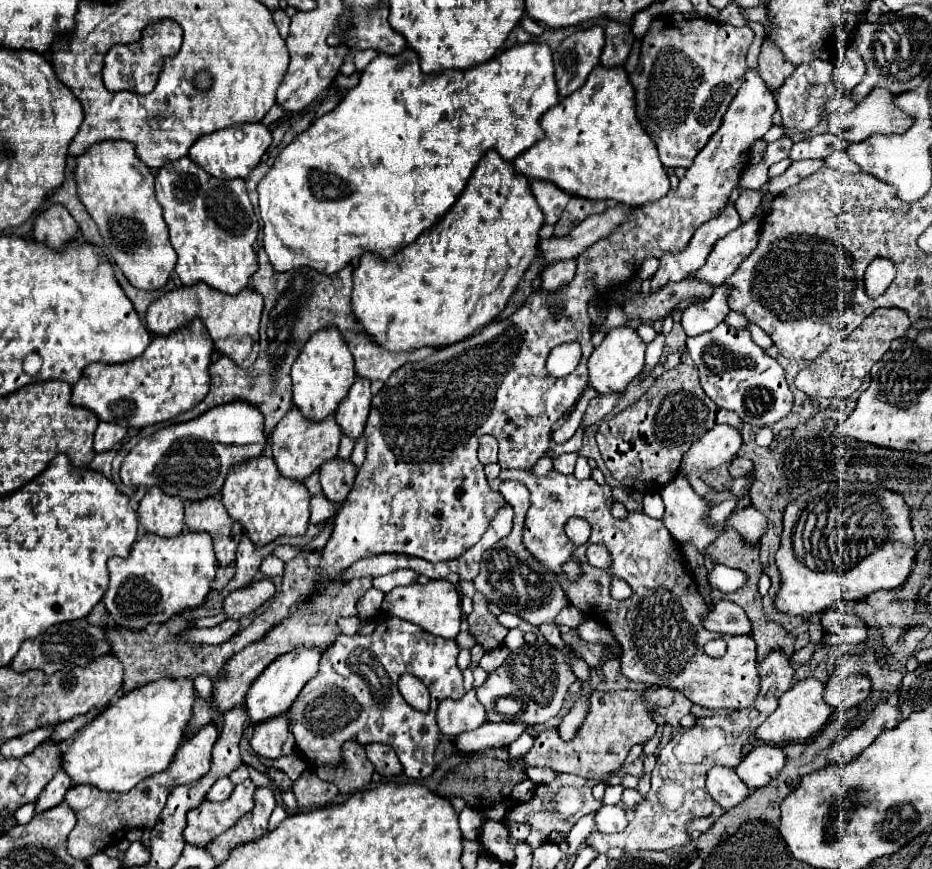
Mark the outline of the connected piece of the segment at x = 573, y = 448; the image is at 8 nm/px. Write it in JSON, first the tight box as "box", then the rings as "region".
{"box":[551,425,584,460],"region":[[[580,425],[573,435],[567,442],[562,444],[557,444],[553,449],[553,454],[551,456],[552,460],[555,457],[563,453],[577,452],[582,447],[582,439],[584,434],[584,428]]]}

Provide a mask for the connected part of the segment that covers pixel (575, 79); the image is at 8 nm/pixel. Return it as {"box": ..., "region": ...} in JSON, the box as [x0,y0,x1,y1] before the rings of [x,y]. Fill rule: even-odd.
{"box":[555,25,605,95],"region":[[[593,25],[589,29],[575,31],[555,51],[555,79],[559,95],[571,95],[585,81],[591,69],[599,63],[601,47],[605,45],[603,27]]]}

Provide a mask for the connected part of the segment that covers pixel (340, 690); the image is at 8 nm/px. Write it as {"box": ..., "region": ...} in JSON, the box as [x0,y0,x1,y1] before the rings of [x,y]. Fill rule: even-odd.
{"box":[289,617,465,779],"region":[[[383,617],[383,621],[377,621],[375,631],[371,635],[339,635],[335,645],[329,649],[327,655],[321,657],[319,673],[303,687],[299,697],[293,701],[289,709],[291,717],[291,731],[297,741],[297,749],[303,753],[305,761],[311,767],[317,767],[321,763],[339,763],[341,755],[341,743],[345,741],[357,741],[357,743],[387,743],[395,749],[397,757],[401,759],[403,771],[411,779],[423,779],[431,775],[435,763],[433,763],[433,751],[439,745],[439,727],[435,723],[435,709],[441,699],[461,699],[465,695],[463,689],[463,675],[457,667],[457,655],[459,645],[455,639],[441,639],[435,635],[429,635],[425,629],[417,627],[415,623],[409,623],[399,617]],[[403,673],[411,673],[423,681],[423,685],[431,693],[431,709],[427,713],[413,709],[399,691],[399,677]]]}

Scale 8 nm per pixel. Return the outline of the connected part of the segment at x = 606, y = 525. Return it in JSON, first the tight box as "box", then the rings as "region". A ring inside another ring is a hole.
{"box":[499,469,761,711],"region":[[[501,469],[499,478],[521,481],[529,489],[531,505],[523,527],[525,549],[557,575],[569,603],[585,617],[609,627],[623,647],[621,671],[627,679],[645,683],[647,687],[659,685],[679,689],[689,701],[707,709],[739,711],[755,703],[761,689],[755,641],[719,635],[703,627],[709,607],[697,589],[679,543],[671,539],[661,519],[653,519],[643,511],[629,511],[625,519],[613,517],[611,507],[615,497],[611,487],[599,485],[591,477],[579,481],[575,475],[563,475],[555,469],[545,477],[535,477],[519,469]],[[573,515],[591,525],[591,537],[581,547],[573,547],[563,529]],[[595,543],[603,543],[611,555],[613,563],[607,571],[587,561],[585,551]],[[571,555],[575,555],[583,567],[583,577],[575,583],[569,583],[561,573],[561,563]],[[613,577],[623,579],[631,587],[633,595],[629,599],[617,601],[611,597]],[[719,637],[725,639],[727,653],[719,659],[707,657],[703,645]]]}

